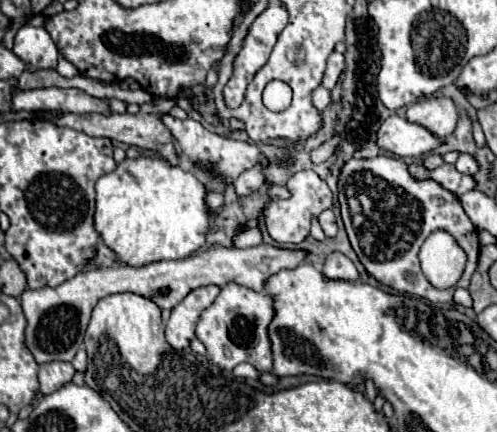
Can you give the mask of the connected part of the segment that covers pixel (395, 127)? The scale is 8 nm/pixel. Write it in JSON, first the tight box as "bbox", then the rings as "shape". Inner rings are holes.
{"bbox":[379,115,441,157],"shape":[[[391,115],[379,129],[379,147],[397,157],[423,157],[437,149],[441,139],[419,123],[409,123],[405,117]]]}

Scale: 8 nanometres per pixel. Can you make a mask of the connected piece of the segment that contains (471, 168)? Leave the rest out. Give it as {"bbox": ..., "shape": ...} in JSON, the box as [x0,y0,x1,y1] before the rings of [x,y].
{"bbox":[455,155,479,175],"shape":[[[459,155],[455,167],[457,167],[459,173],[467,173],[467,175],[473,175],[473,173],[479,169],[479,167],[477,167],[477,161],[475,161],[471,155]]]}

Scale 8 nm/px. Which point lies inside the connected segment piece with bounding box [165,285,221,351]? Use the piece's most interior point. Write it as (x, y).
(180, 329)

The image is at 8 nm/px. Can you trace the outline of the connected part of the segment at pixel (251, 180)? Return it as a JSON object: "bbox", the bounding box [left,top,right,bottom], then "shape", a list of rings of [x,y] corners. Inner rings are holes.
{"bbox":[233,163,267,197],"shape":[[[257,163],[257,167],[251,167],[249,171],[243,171],[233,181],[233,187],[235,187],[237,195],[243,197],[243,195],[249,195],[249,193],[257,191],[265,183],[265,169],[267,169],[265,163]]]}

